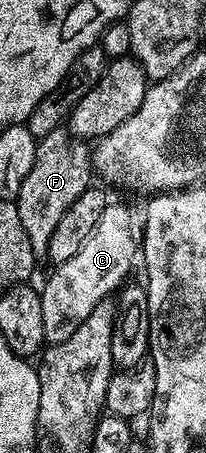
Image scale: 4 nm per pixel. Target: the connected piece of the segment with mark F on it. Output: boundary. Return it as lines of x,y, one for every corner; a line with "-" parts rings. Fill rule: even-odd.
66,129
53,131
38,140
36,161
32,161
32,169
28,177
24,177
24,185
20,185
16,200
24,233
28,233
35,256
49,256
49,241
60,217
68,213
68,205
72,205
72,201
76,201
76,197
80,197
91,183
92,151
83,140

